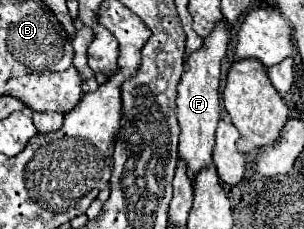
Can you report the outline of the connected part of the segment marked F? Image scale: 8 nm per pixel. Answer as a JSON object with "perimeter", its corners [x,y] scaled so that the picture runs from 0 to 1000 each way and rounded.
{"perimeter":[[[720,96],[707,140],[668,175],[668,201],[622,245],[609,271],[609,314],[595,332],[582,384],[582,515],[595,550],[589,594],[589,681],[622,725],[622,777],[635,786],[641,760],[694,716],[694,664],[707,620],[714,533],[727,524],[727,463],[720,463],[720,358],[727,358],[727,262],[747,227],[747,148],[740,105]]]}

